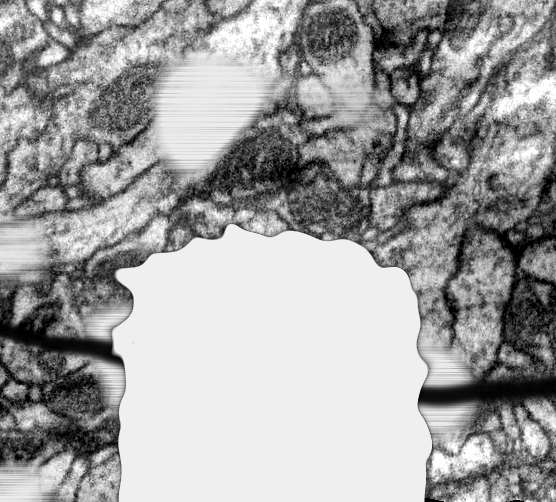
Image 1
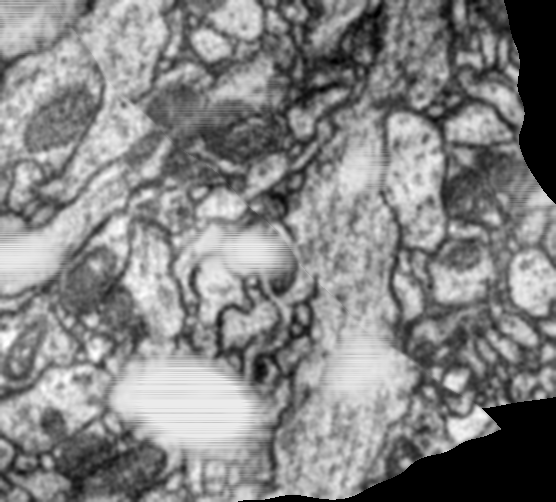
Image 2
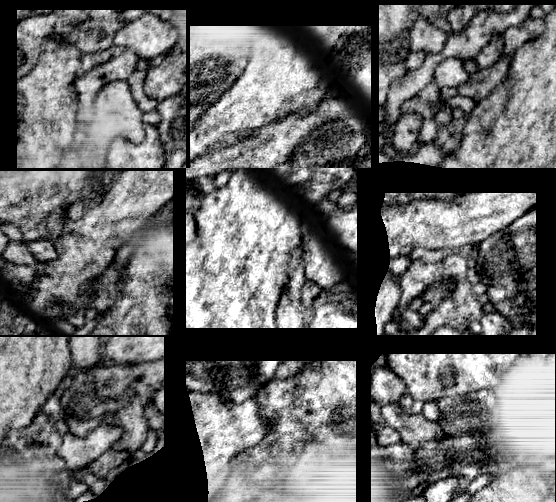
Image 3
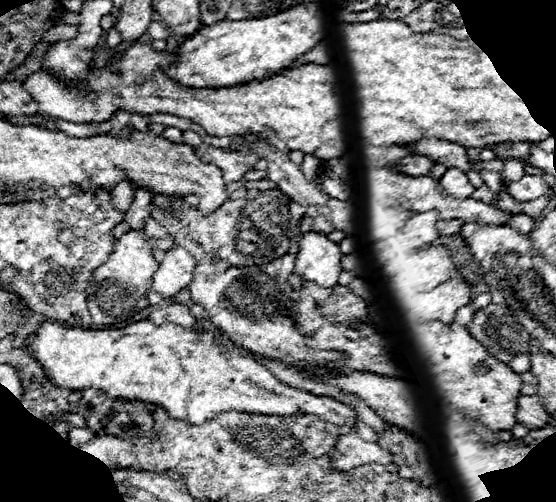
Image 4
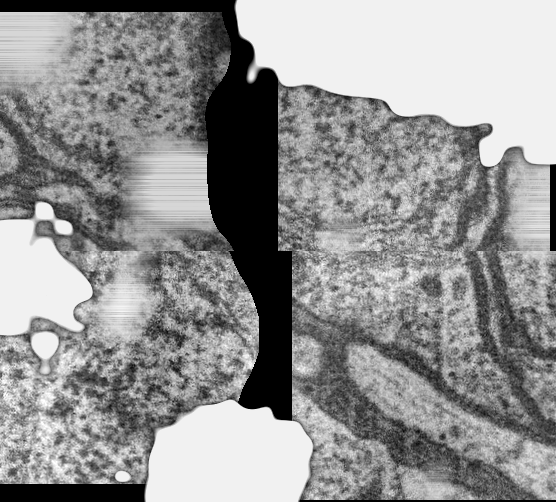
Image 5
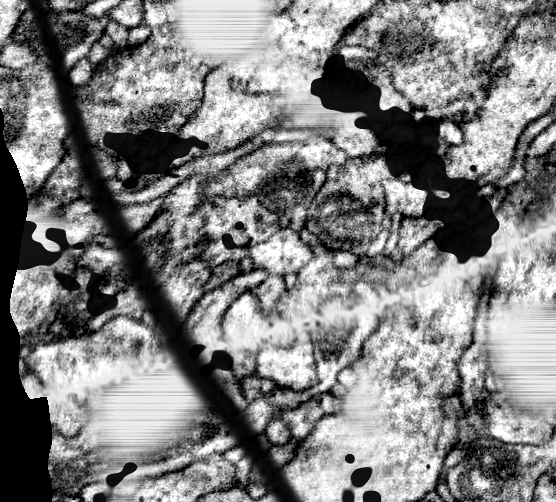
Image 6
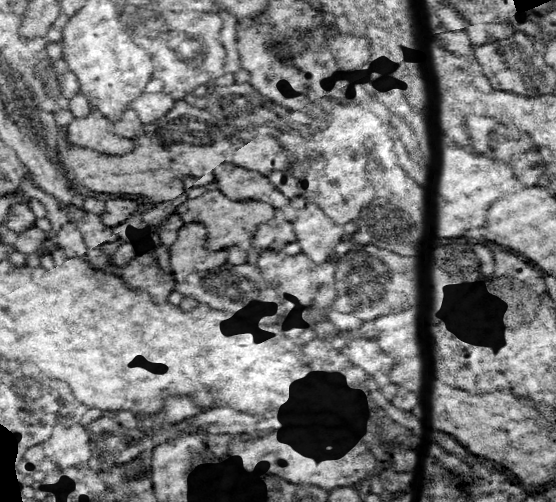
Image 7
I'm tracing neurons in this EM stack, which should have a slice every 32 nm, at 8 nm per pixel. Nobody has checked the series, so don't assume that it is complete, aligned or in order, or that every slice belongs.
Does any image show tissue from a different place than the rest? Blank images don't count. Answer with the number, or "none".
5

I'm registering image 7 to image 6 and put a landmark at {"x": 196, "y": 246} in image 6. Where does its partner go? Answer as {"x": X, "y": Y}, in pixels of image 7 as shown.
{"x": 312, "y": 154}

